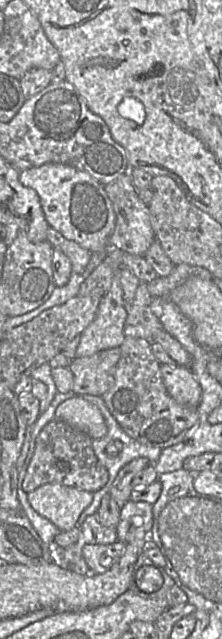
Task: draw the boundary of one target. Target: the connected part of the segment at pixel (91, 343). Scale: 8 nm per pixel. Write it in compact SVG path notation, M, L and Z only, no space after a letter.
M118 272L109 291L100 299L93 321L80 334L76 358L120 347L125 339L127 311Z

